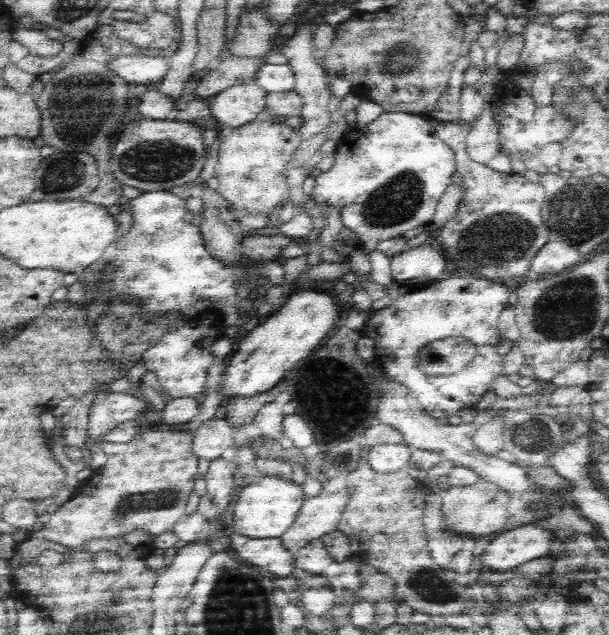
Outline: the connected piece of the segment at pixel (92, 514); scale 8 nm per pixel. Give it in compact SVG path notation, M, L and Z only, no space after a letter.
M153 426L142 429L126 444L101 441L97 446L104 451L106 464L92 471L90 478L82 484L83 487L77 488L79 492L50 514L50 519L33 535L68 548L78 548L88 540L120 537L134 528L144 528L154 535L170 530L185 513L186 498L190 496L194 484L192 477L198 472L199 458L192 454L192 436L193 433L182 429Z

